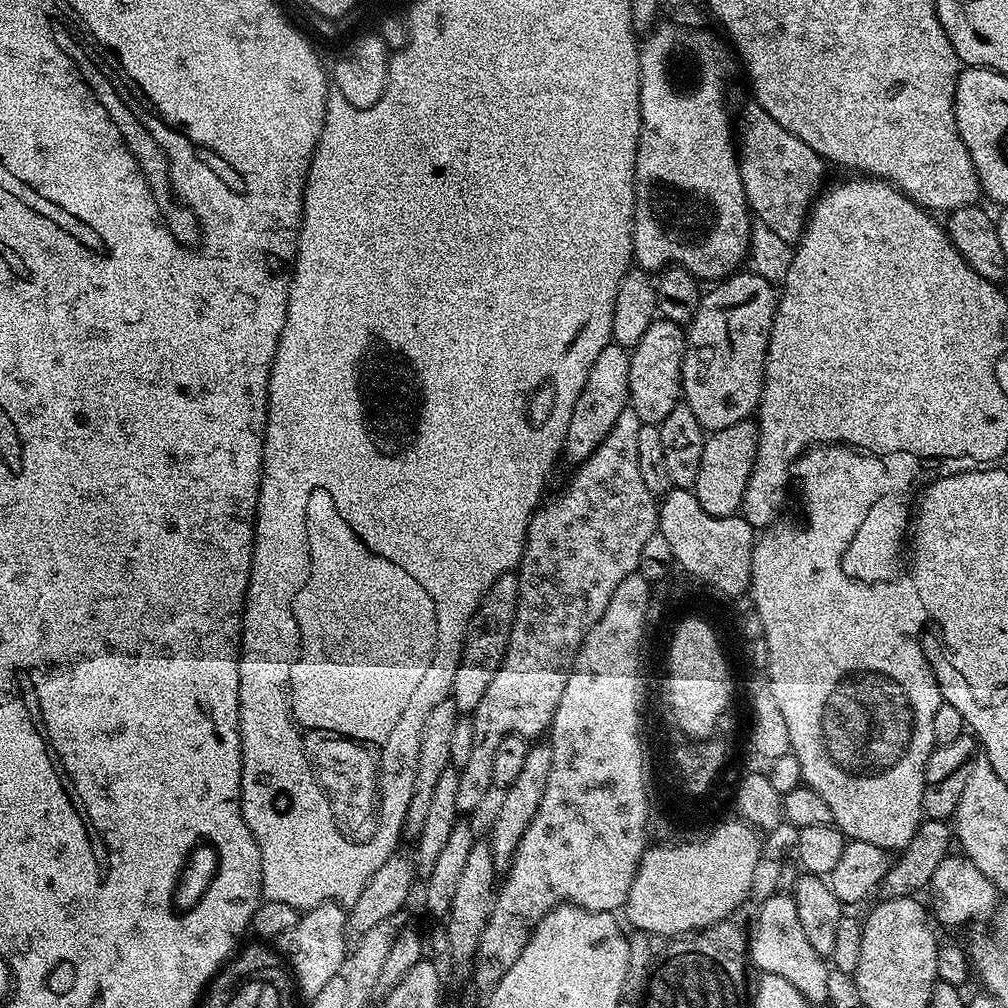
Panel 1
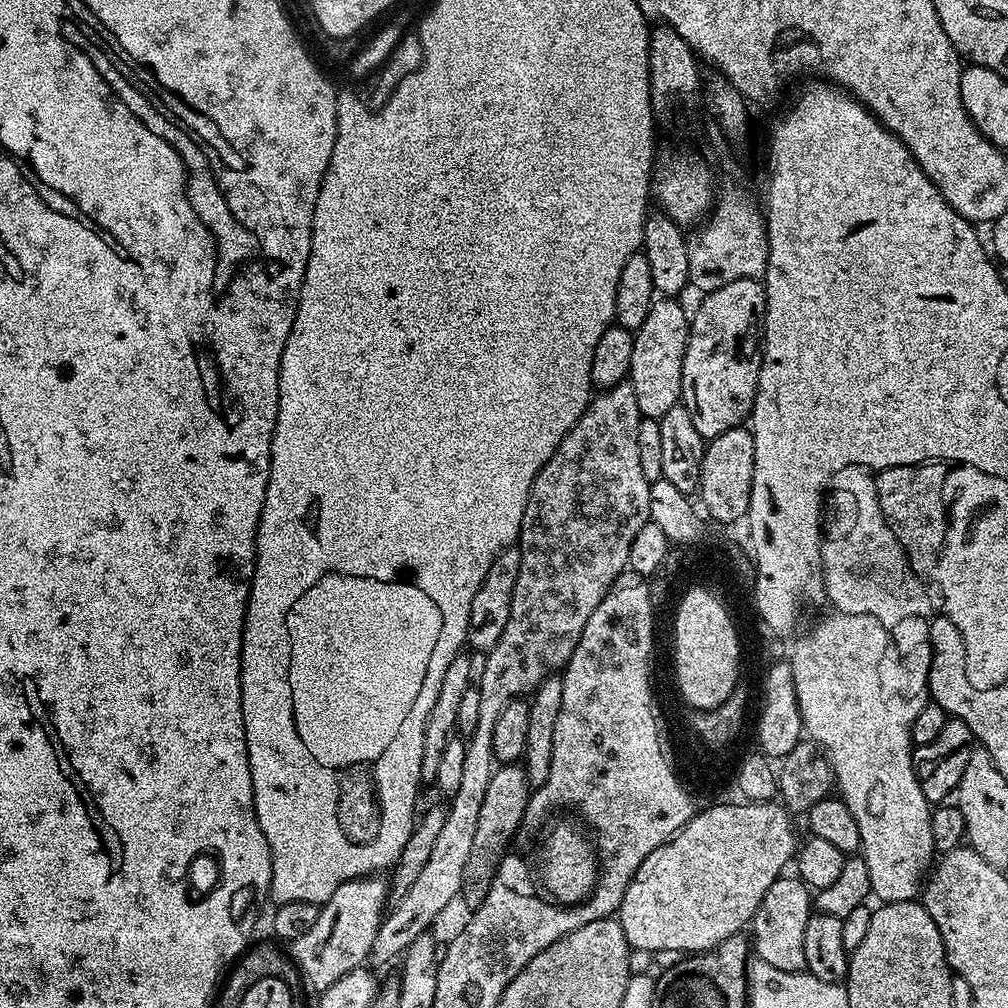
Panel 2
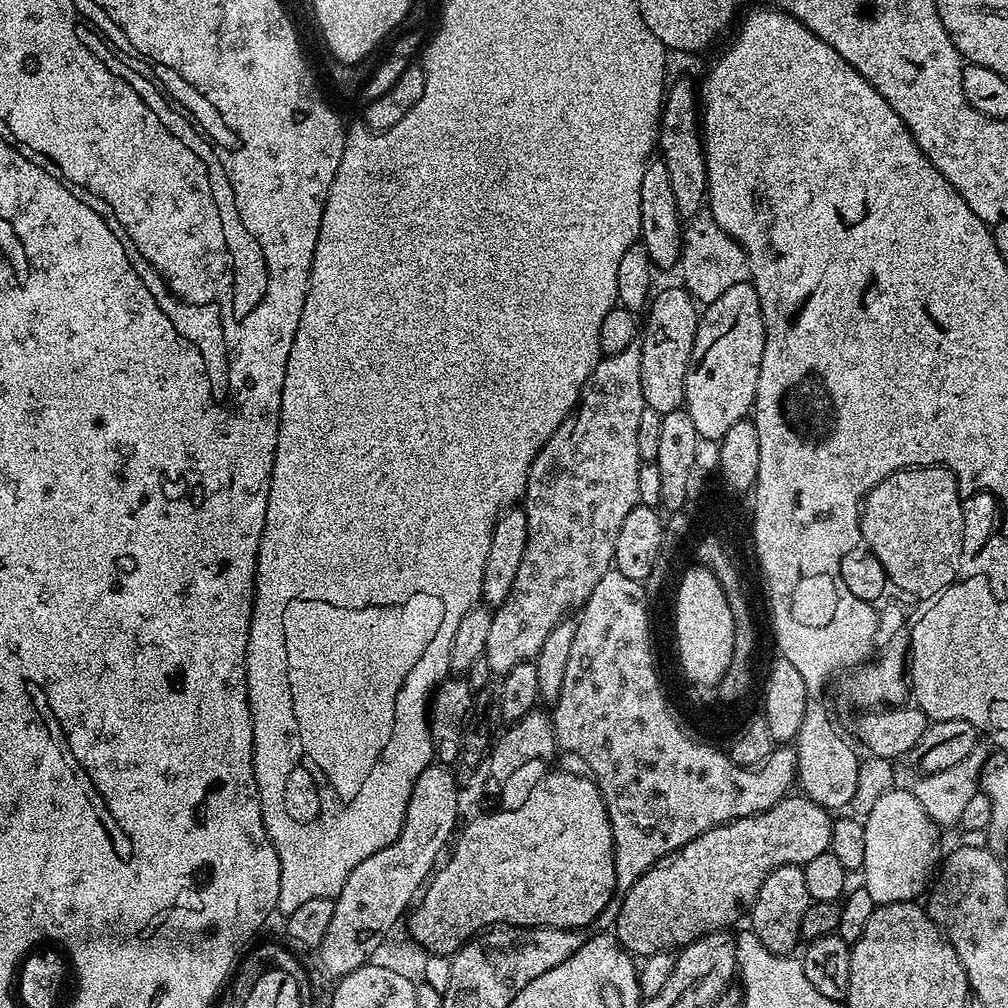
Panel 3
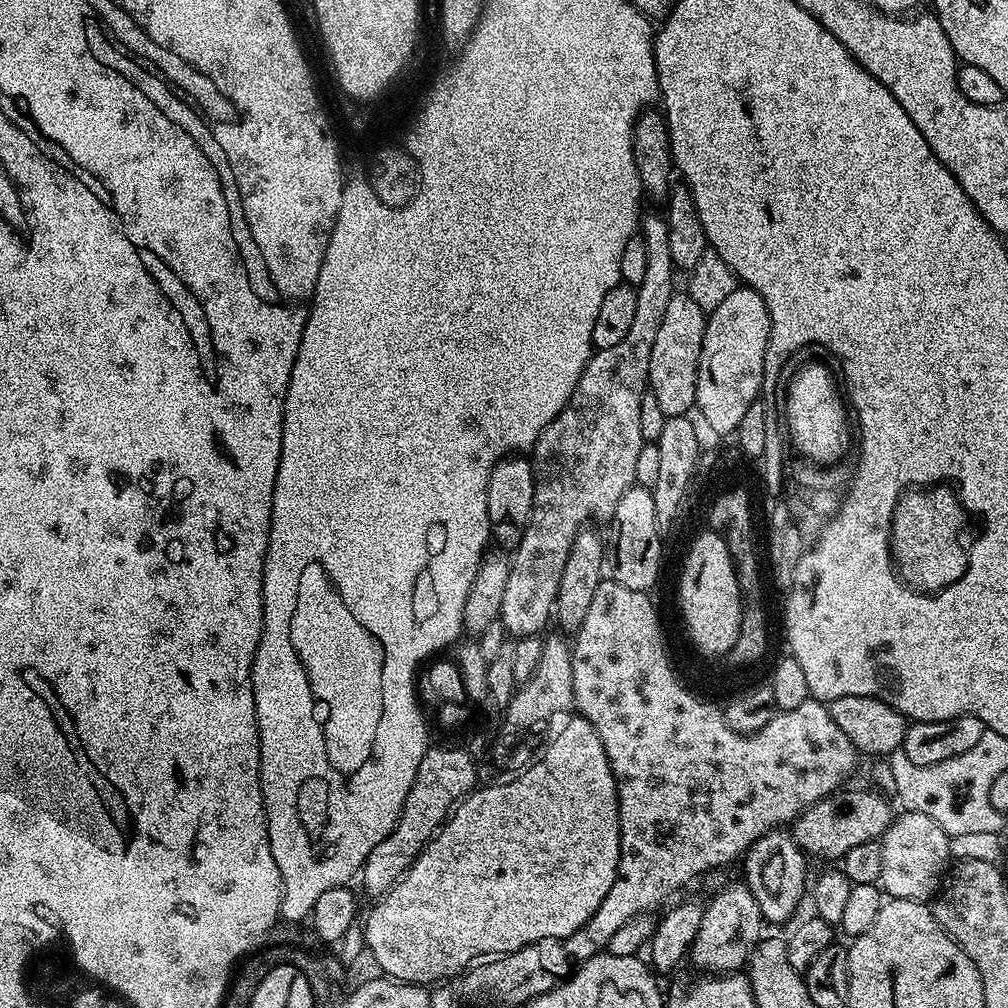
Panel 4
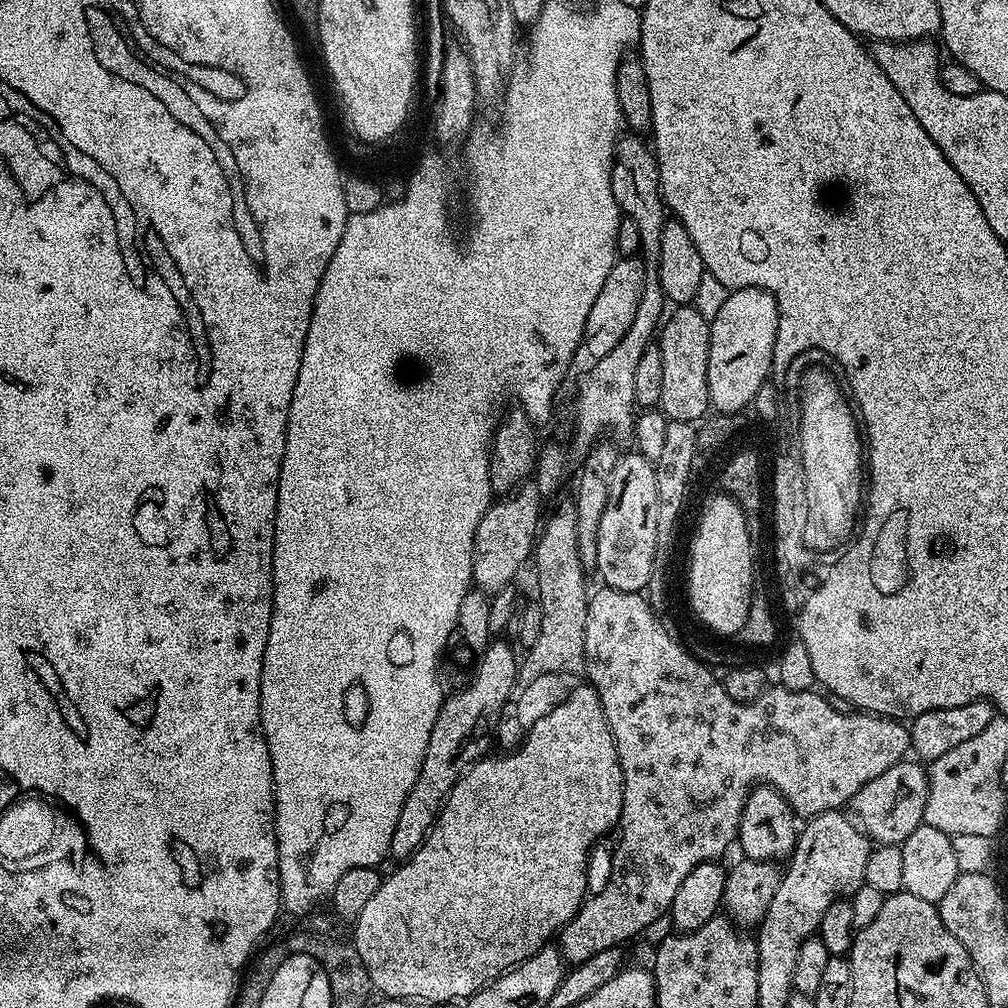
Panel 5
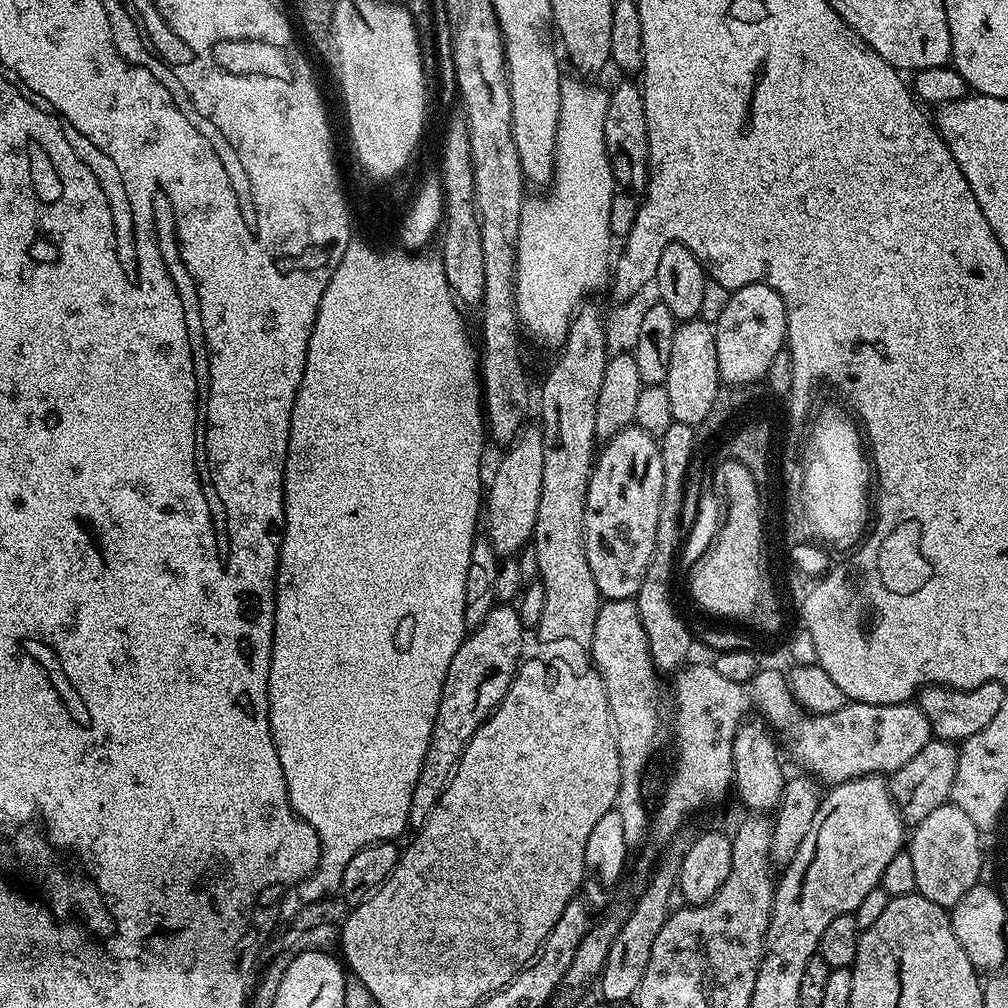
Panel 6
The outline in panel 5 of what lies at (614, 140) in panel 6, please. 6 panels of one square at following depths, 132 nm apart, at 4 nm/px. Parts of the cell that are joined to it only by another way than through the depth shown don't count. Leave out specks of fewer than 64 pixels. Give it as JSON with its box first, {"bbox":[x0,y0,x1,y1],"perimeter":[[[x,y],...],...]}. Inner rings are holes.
{"bbox":[576,134,666,450],"perimeter":[[[624,134],[616,141],[612,154],[610,186],[614,190],[614,198],[621,213],[638,226],[640,252],[644,261],[644,289],[642,298],[638,298],[634,322],[630,322],[630,330],[626,330],[622,342],[609,348],[602,358],[592,360],[588,373],[581,378],[580,385],[576,388],[576,444],[582,450],[590,449],[601,438],[607,437],[604,436],[607,432],[633,431],[632,408],[637,407],[634,398],[634,373],[638,367],[638,358],[642,358],[642,354],[653,343],[666,316],[666,297],[658,278],[666,205],[664,196],[660,193],[660,171],[656,165],[656,154],[643,135]]]}

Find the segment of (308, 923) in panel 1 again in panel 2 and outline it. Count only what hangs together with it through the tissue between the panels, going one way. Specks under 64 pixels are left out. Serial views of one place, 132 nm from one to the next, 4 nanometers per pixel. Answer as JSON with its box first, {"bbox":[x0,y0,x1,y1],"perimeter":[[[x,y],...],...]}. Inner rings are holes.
{"bbox":[290,874,389,993],"perimeter":[[[373,874],[342,882],[342,886],[330,894],[328,901],[319,905],[320,913],[314,926],[290,944],[290,959],[300,974],[300,984],[305,993],[325,992],[338,982],[338,978],[342,978],[342,974],[350,974],[365,963],[364,959],[367,961],[371,957],[374,934],[378,934],[382,913],[389,900],[389,881],[383,875]]]}

